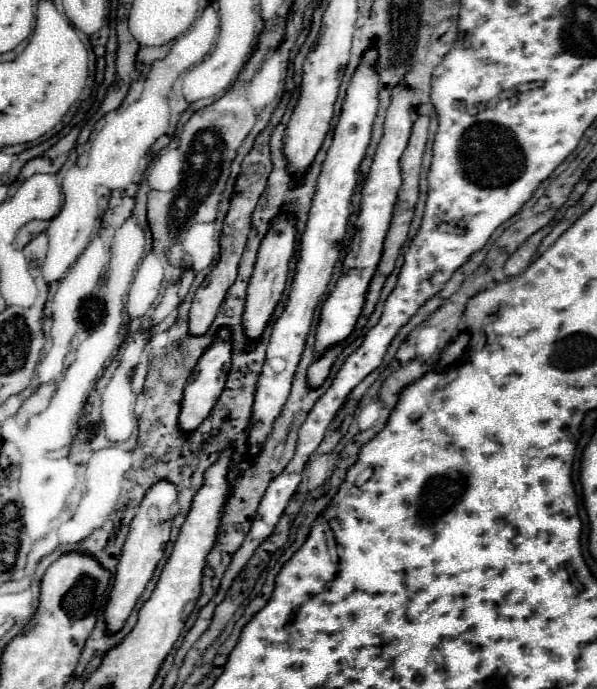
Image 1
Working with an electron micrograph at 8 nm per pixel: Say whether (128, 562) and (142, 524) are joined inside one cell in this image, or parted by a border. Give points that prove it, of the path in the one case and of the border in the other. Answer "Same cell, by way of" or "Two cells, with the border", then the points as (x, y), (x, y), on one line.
Same cell, by way of (137, 543)

